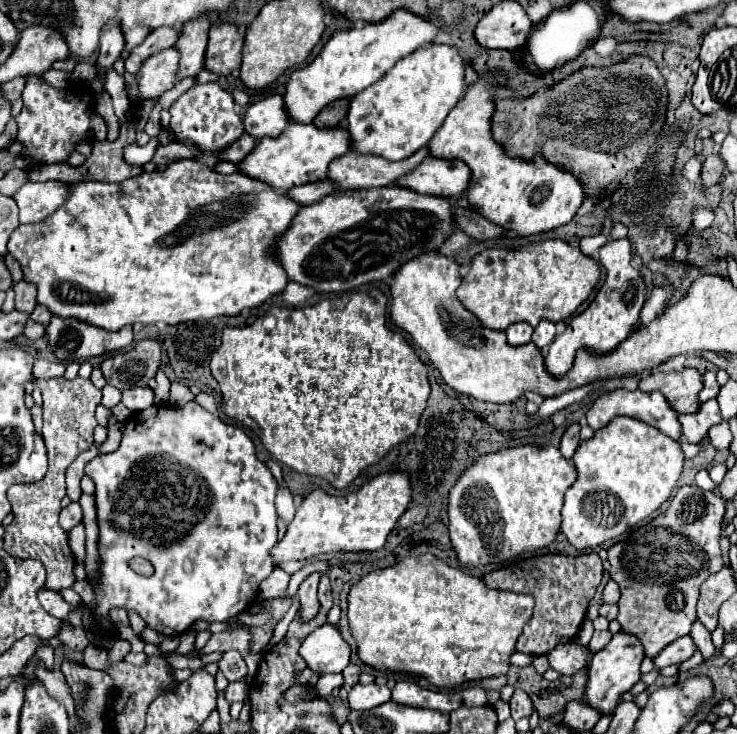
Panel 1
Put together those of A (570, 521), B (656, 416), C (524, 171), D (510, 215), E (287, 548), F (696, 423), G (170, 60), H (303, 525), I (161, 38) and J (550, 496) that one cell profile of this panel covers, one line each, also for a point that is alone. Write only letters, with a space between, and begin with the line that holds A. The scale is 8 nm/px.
A
B
C D
E H
F
G
I
J

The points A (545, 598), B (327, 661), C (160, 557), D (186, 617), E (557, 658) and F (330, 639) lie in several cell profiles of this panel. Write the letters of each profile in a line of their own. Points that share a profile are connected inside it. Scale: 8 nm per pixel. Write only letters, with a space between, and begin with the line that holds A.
A
B F
C D
E

